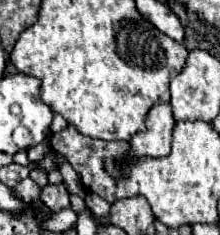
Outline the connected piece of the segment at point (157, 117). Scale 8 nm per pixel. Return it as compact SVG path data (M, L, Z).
M169 103L155 105L147 117L147 131L129 139L129 159L141 157L165 157L171 151L171 131L175 119Z

